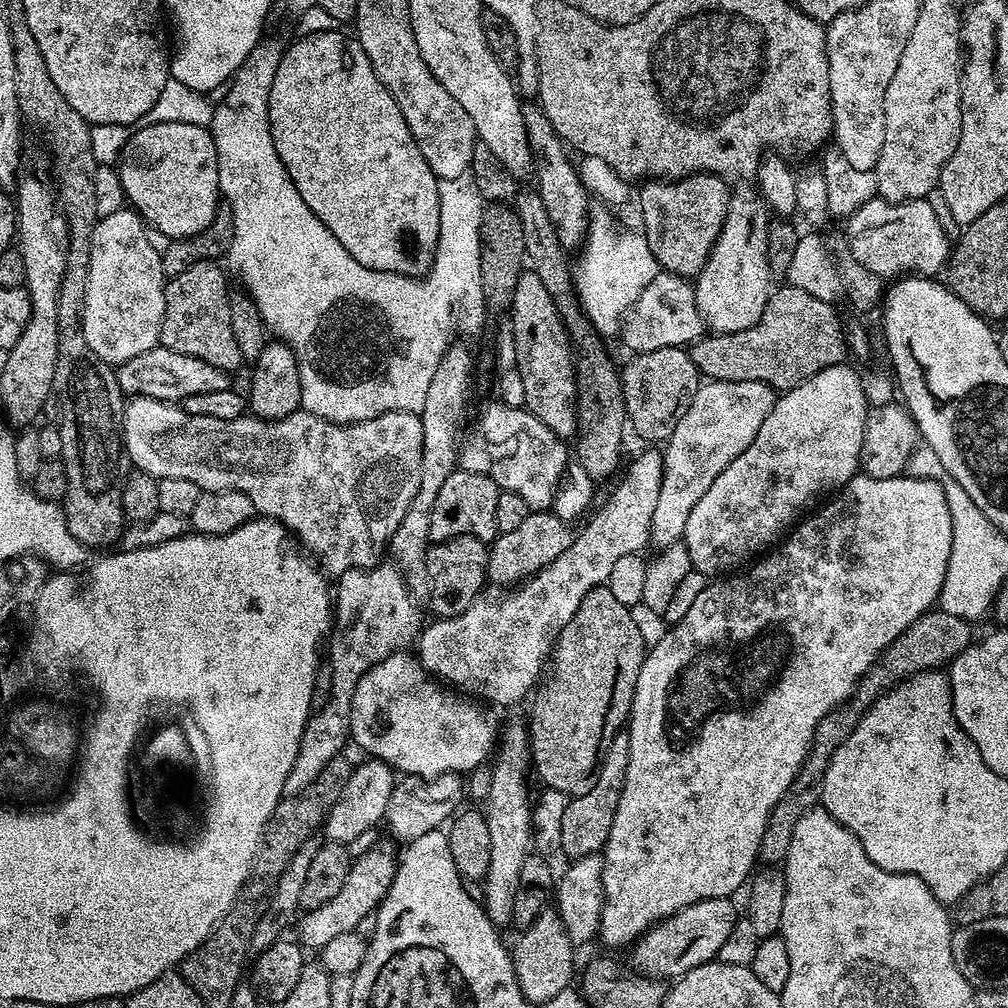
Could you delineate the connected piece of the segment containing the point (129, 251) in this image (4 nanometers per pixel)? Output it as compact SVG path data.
M123 207L117 212L105 211L94 226L86 278L86 302L82 314L82 334L86 334L86 346L90 346L98 358L113 366L122 365L130 358L138 358L138 354L146 354L146 350L157 347L166 314L166 277L162 254L150 246L149 225L140 219L140 213L131 207Z

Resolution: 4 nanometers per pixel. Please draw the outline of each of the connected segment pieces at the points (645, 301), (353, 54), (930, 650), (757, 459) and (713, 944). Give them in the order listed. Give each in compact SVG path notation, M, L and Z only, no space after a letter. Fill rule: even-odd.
M660 271L638 294L638 302L629 310L622 325L622 337L629 353L649 352L663 348L691 346L705 335L704 320L698 314L695 287L685 277Z
M340 31L300 36L292 45L289 43L285 47L282 62L278 62L278 74L274 74L274 86L270 86L268 99L270 126L274 146L278 150L278 158L282 158L298 194L302 194L302 202L306 202L306 206L310 206L310 210L318 214L326 230L330 230L330 234L334 234L334 238L338 238L338 242L342 242L342 246L346 246L346 250L350 250L351 256L358 258L362 266L370 270L423 278L431 270L436 257L436 247L440 245L440 203L438 202L440 181L436 179L434 170L430 170L430 162L422 158L422 150L418 150L418 142L414 142L414 134L410 134L410 126L406 126L406 118L402 118L402 110L398 110L398 102L394 102L390 90L382 86L378 74L374 74L374 66L370 66L370 58L366 58L366 50L362 50L355 35L348 33L347 36Z
M939 610L926 612L923 616L919 616L880 655L879 660L873 664L870 671L860 679L856 691L852 693L852 699L835 708L830 714L826 714L826 718L822 718L822 722L818 722L818 730L814 734L812 745L808 748L808 757L805 758L804 765L800 767L800 773L796 775L784 797L776 803L766 822L759 855L759 859L765 865L783 865L786 854L790 850L790 838L794 838L794 826L798 822L798 818L808 809L817 807L824 781L824 771L834 750L858 726L858 722L864 716L864 711L875 702L876 697L891 688L893 684L907 677L915 676L918 672L943 669L945 665L955 660L959 652L966 650L968 645L973 643L972 628L973 625L969 621Z
M845 362L826 370L818 370L818 374L777 395L776 405L772 407L770 414L766 414L766 422L762 422L754 442L750 442L750 446L746 446L746 450L742 450L742 454L738 454L738 458L734 458L734 462L730 462L730 466L726 466L726 470L722 470L722 474L714 478L710 490L706 490L694 510L690 510L682 543L686 550L690 550L693 569L708 576L704 578L731 573L741 567L739 564L743 560L751 561L765 550L771 549L801 519L805 511L803 508L815 496L820 496L823 492L835 493L857 475L862 450L862 430L870 405L864 393L864 380L850 364Z
M726 896L706 898L678 910L678 914L660 920L631 945L631 967L641 974L657 978L679 978L690 970L717 959L722 950L722 942L730 938L730 930L734 930L738 919L732 902Z

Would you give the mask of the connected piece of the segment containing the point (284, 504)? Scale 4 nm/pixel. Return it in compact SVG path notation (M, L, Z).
M138 396L129 399L124 405L124 451L133 469L155 476L157 480L166 478L186 478L186 482L194 482L201 492L221 492L222 490L238 490L254 502L257 513L261 517L276 520L287 528L301 545L318 561L321 569L329 577L338 578L351 568L374 568L386 556L386 545L391 541L394 530L398 530L400 516L406 514L414 494L418 494L418 482L422 470L422 422L415 412L387 412L378 418L363 420L357 424L335 424L326 418L318 418L303 410L290 414L281 420L264 420L260 416L245 414L238 418L223 420L210 418L202 414L190 414L176 402L155 400Z

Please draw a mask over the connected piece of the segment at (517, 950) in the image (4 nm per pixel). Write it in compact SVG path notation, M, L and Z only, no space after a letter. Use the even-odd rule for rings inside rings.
M545 910L541 912L534 923L529 928L523 929L519 933L520 936L516 940L516 945L511 945L512 965L514 966L514 974L518 978L518 984L522 990L522 994L526 994L526 998L530 1002L534 1002L538 1006L542 1006L547 1000L552 1000L561 992L566 990L574 980L574 972L572 976L572 951L574 945L572 940L566 934L566 926L562 926L562 918L559 912L555 910Z

